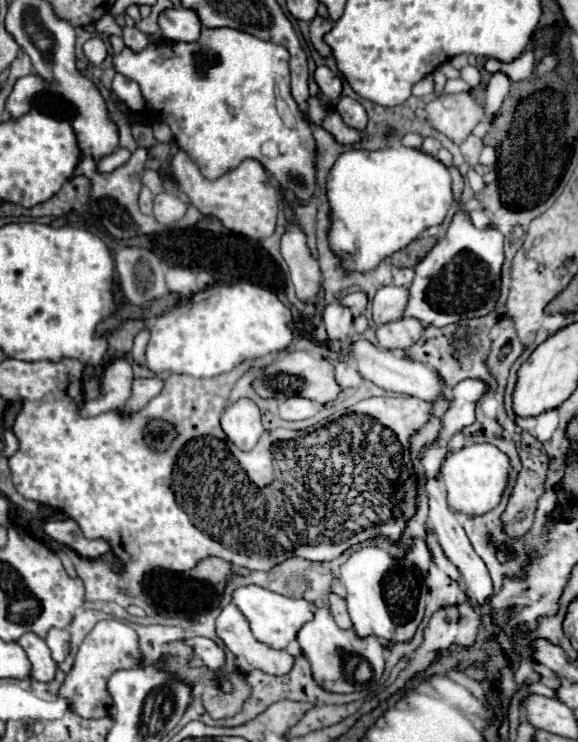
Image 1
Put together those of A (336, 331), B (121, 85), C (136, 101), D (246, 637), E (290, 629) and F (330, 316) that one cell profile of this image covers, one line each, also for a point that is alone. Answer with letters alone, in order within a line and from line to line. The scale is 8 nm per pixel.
A F
B C
D
E

